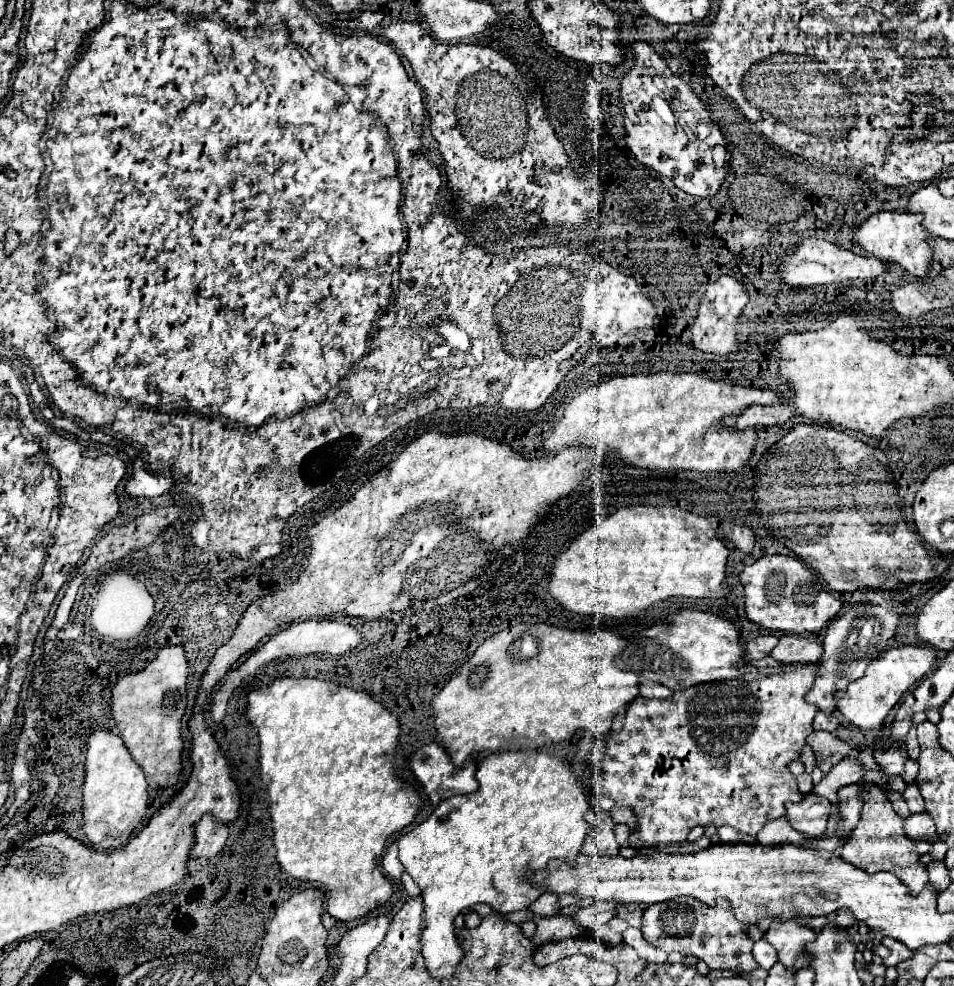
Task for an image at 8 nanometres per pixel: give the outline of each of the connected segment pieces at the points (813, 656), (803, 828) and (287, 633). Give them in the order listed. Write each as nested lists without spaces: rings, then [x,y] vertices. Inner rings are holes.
[[[784,635],[780,637],[778,645],[770,653],[776,661],[784,665],[794,665],[794,663],[818,663],[822,657],[822,645],[816,641],[810,641],[806,637],[798,635]]]
[[[810,793],[800,803],[786,803],[786,817],[796,831],[810,837],[818,837],[826,829],[830,807],[832,803],[828,799],[814,797]]]
[[[304,621],[304,623],[292,623],[286,629],[282,629],[280,633],[276,633],[274,637],[270,637],[260,649],[256,651],[264,651],[262,657],[272,659],[272,657],[286,657],[286,655],[312,655],[312,653],[330,653],[330,655],[342,655],[350,649],[354,649],[358,643],[362,641],[362,635],[346,625],[346,623],[336,623],[336,621]]]

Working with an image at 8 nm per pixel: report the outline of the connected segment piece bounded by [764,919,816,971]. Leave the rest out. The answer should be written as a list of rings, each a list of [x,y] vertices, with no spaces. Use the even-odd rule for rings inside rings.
[[[794,919],[790,921],[772,921],[770,929],[764,933],[764,939],[776,949],[778,961],[784,963],[786,969],[804,969],[808,959],[802,955],[802,947],[810,937],[816,937],[810,927],[798,925]]]

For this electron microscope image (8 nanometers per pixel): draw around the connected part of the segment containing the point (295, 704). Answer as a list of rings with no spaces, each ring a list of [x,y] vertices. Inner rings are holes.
[[[282,677],[276,679],[264,687],[256,687],[246,695],[246,717],[258,731],[260,739],[260,779],[266,783],[268,795],[270,795],[270,819],[272,819],[272,831],[274,831],[274,847],[276,847],[276,861],[284,873],[290,877],[302,879],[302,881],[316,881],[322,883],[326,889],[326,913],[332,915],[338,921],[354,921],[358,917],[364,917],[370,909],[374,909],[378,903],[384,903],[392,895],[392,883],[382,873],[382,855],[386,847],[386,839],[400,831],[402,827],[410,825],[420,809],[420,797],[416,789],[404,785],[398,775],[394,773],[394,745],[400,735],[398,719],[386,711],[380,703],[376,703],[368,693],[348,689],[344,685],[336,685],[322,679],[292,679]]]

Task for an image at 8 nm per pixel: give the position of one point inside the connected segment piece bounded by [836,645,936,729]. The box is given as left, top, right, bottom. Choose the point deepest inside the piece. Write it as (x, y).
(866, 702)

